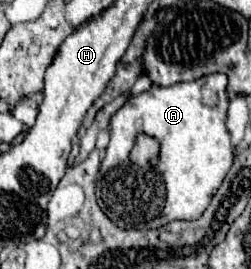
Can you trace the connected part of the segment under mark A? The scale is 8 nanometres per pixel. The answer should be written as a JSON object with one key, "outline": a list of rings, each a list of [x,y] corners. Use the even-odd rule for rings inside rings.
{"outline":[[[222,73],[204,75],[190,83],[170,87],[152,85],[128,101],[110,119],[110,143],[106,147],[96,197],[106,217],[120,229],[158,229],[176,220],[196,220],[208,207],[212,195],[222,185],[234,161],[234,145],[226,131],[226,95],[228,79]],[[140,133],[160,143],[158,163],[154,171],[120,171],[120,163],[128,161],[134,141]],[[160,181],[166,181],[166,197],[162,201]]]}

